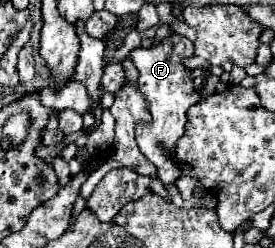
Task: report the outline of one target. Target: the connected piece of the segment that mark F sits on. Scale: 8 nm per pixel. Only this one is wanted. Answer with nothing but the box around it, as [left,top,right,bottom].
[128,32,202,184]

